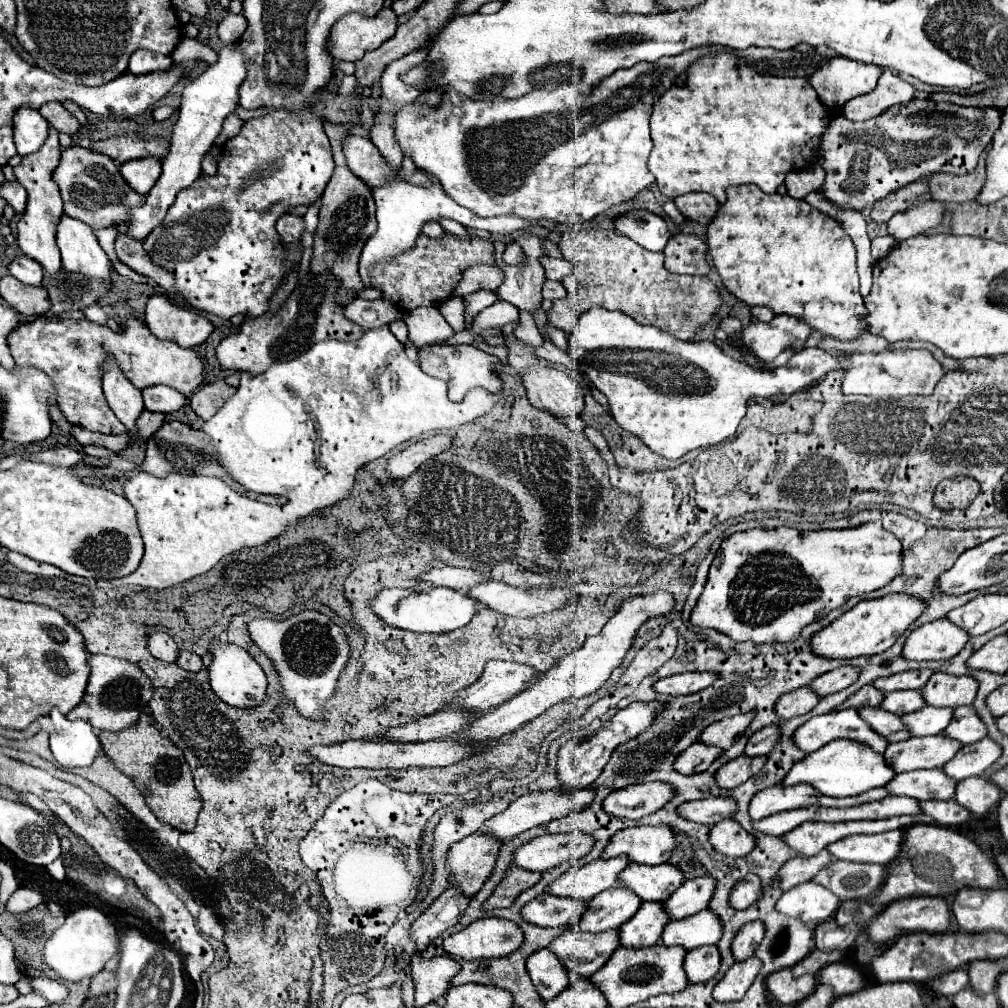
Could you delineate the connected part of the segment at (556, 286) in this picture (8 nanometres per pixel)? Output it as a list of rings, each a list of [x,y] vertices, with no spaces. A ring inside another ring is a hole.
[[[546,280],[542,294],[548,300],[556,300],[556,298],[564,298],[566,296],[566,288],[564,288],[562,282],[550,282],[550,280]]]

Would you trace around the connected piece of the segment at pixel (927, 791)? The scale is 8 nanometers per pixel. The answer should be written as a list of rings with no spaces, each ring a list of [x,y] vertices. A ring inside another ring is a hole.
[[[914,770],[914,772],[902,772],[886,788],[896,796],[910,796],[916,800],[950,800],[956,796],[956,784],[958,780],[950,778],[944,770]]]

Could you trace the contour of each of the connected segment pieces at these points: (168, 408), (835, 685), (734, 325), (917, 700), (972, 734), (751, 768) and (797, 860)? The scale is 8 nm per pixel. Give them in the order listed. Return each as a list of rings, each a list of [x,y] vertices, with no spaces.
[[[150,386],[142,390],[142,396],[144,396],[146,410],[152,410],[152,412],[170,414],[180,410],[186,404],[186,396],[170,386]]]
[[[840,666],[832,672],[826,672],[824,676],[816,678],[812,684],[808,684],[808,688],[820,692],[820,696],[828,696],[832,692],[840,692],[844,688],[848,688],[850,684],[854,684],[858,680],[860,670],[856,666]]]
[[[727,318],[719,323],[719,328],[727,333],[727,335],[733,336],[737,332],[740,333],[743,329],[742,323],[737,318]]]
[[[898,690],[898,692],[890,692],[886,694],[884,702],[880,704],[880,708],[888,708],[888,712],[896,712],[896,714],[908,714],[914,710],[920,710],[926,706],[926,700],[922,698],[920,690]]]
[[[968,704],[968,706],[958,706],[954,710],[952,724],[944,730],[944,734],[960,740],[962,744],[972,744],[972,742],[984,738],[988,734],[988,728],[982,722],[982,718],[978,716],[976,708],[972,704]]]
[[[740,756],[728,764],[724,764],[720,768],[720,772],[716,772],[716,780],[722,788],[736,788],[740,784],[744,784],[748,778],[756,776],[762,766],[766,764],[768,756]]]
[[[828,850],[816,856],[792,856],[788,864],[784,864],[784,868],[780,870],[780,880],[776,880],[776,884],[780,884],[780,888],[786,892],[802,882],[812,880],[830,862],[832,862],[832,854]]]

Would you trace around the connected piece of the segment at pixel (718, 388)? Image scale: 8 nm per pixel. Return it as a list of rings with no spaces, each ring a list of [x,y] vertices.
[[[592,306],[586,310],[578,320],[576,330],[568,336],[568,342],[570,354],[578,362],[584,362],[588,378],[600,392],[606,394],[616,424],[638,436],[650,450],[670,460],[676,460],[690,450],[730,440],[736,434],[740,420],[746,416],[748,400],[756,396],[792,396],[838,368],[836,356],[818,346],[796,352],[786,366],[776,370],[752,368],[750,364],[724,354],[714,342],[686,342],[660,328],[642,326],[628,314],[620,310],[606,310],[604,306]]]

